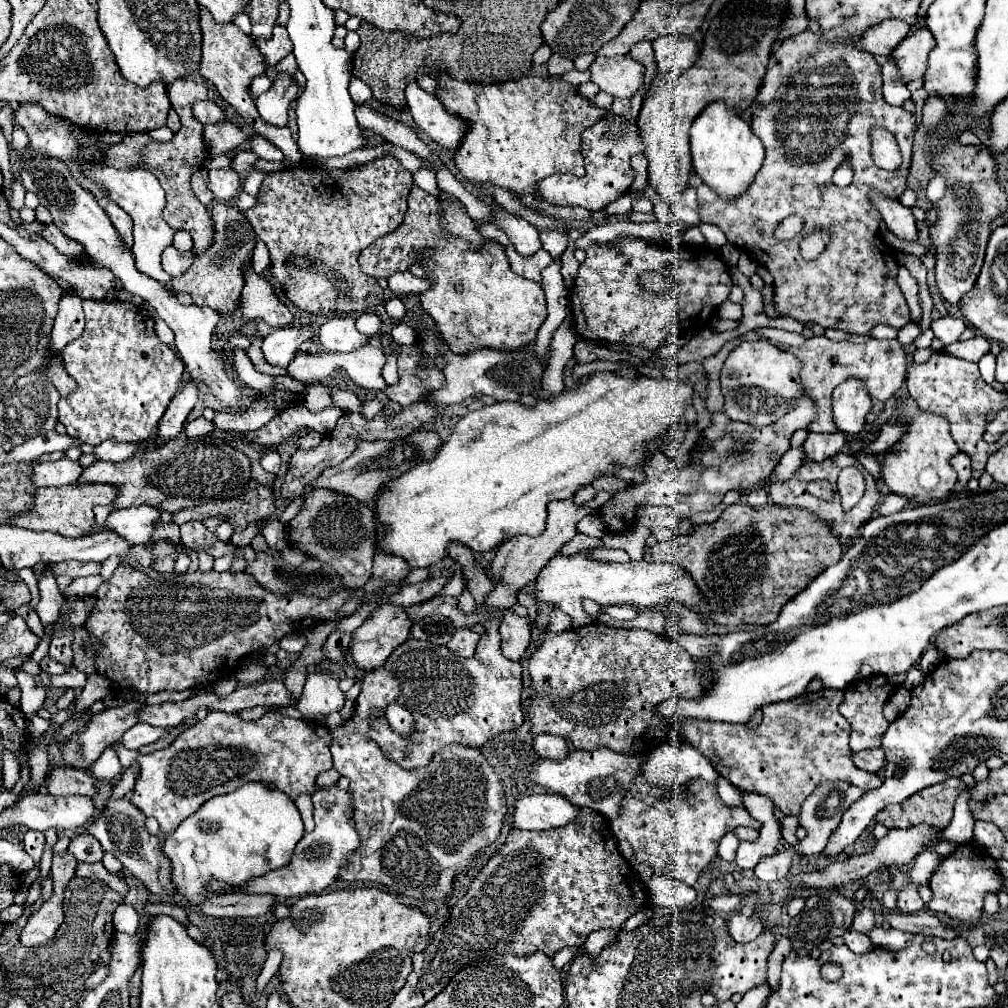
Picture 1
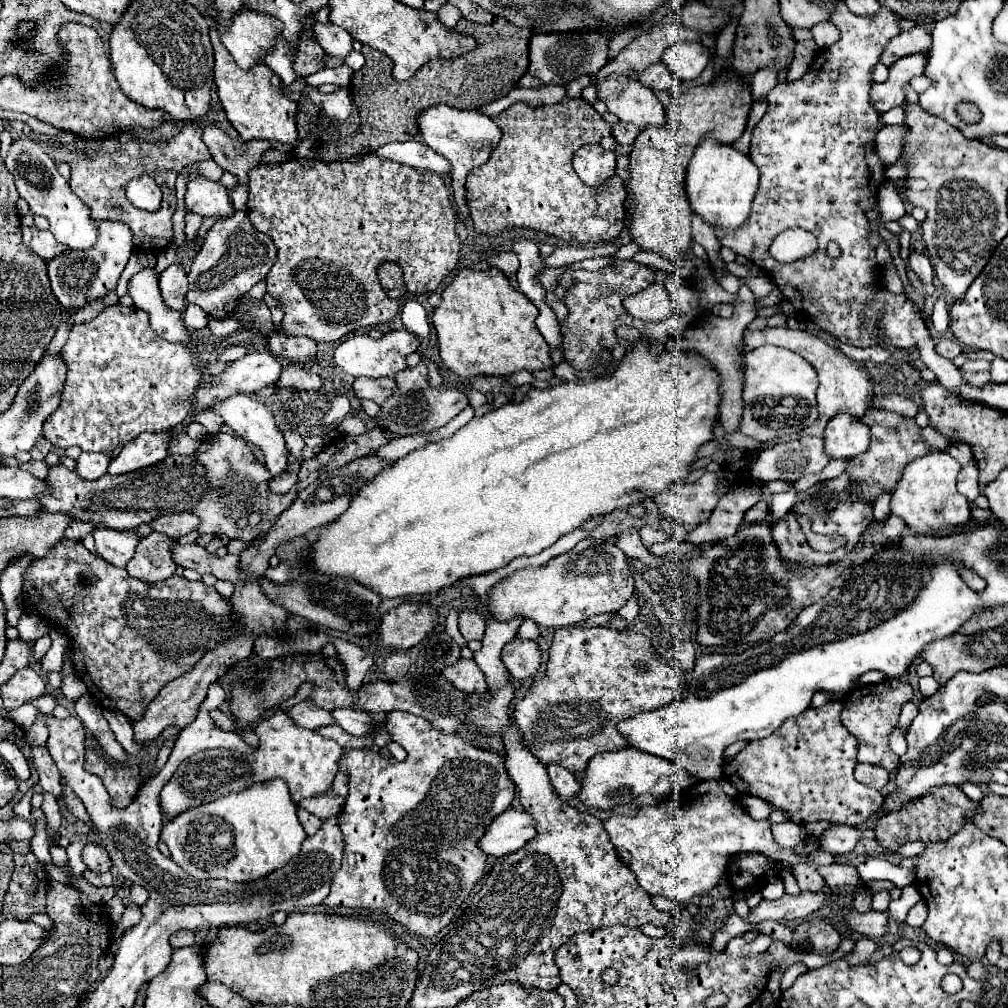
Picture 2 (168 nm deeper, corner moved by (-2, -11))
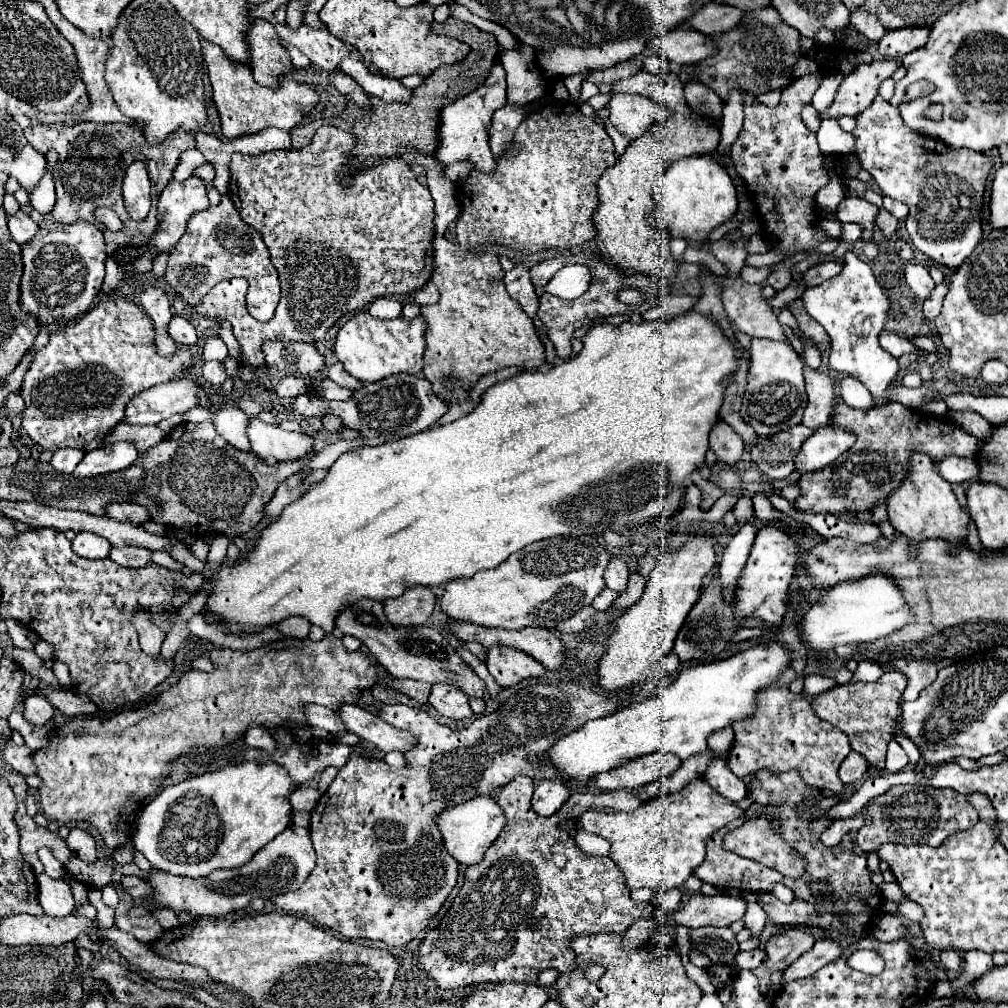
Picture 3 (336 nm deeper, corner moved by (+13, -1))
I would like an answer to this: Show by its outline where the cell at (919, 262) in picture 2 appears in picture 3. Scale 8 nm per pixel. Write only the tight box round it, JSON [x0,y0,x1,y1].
[905,264,935,298]

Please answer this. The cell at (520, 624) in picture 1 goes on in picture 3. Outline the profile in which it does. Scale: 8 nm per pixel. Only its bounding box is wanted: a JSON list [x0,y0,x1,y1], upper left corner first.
[485,646,545,686]

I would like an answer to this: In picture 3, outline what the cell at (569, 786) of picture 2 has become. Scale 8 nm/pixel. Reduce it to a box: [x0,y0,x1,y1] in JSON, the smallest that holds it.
[533,780,571,816]

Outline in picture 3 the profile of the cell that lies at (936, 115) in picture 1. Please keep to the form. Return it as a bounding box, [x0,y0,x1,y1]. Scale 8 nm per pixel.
[853,96,997,268]

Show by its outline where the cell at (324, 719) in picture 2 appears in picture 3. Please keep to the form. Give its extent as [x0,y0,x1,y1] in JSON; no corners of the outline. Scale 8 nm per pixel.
[303,704,345,734]

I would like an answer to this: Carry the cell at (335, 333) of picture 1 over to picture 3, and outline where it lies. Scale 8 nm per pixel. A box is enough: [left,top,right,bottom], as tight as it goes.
[335,312,425,382]

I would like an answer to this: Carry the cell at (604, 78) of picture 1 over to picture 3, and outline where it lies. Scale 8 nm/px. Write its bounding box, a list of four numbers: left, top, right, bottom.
[607,92,667,140]

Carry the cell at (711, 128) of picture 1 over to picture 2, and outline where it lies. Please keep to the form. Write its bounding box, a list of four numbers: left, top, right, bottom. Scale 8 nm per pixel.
[686,140,758,228]

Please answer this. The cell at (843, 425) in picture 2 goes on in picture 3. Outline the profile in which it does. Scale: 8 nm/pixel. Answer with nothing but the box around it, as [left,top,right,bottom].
[795,424,853,472]

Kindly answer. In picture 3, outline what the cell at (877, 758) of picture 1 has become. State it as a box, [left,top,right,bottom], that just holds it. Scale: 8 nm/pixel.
[839,752,869,784]

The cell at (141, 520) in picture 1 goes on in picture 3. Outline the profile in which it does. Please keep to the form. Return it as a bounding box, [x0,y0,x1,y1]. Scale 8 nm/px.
[73,532,113,558]

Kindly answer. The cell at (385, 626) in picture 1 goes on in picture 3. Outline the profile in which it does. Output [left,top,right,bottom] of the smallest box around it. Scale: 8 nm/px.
[383,586,435,626]

